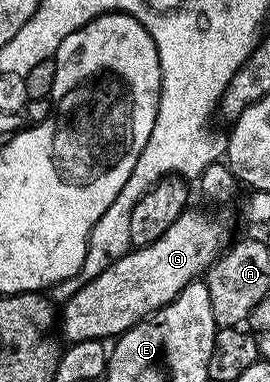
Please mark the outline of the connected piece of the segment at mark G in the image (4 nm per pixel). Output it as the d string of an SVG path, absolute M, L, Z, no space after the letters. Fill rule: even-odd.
M194 210L182 212L177 222L173 222L173 226L169 226L169 230L165 230L165 234L157 238L157 242L144 244L126 252L123 257L113 262L113 266L109 266L109 270L101 270L101 274L97 274L93 282L81 286L81 290L77 290L73 298L65 301L61 308L61 332L63 328L64 336L62 339L76 344L82 340L106 341L107 336L111 336L110 338L122 336L134 324L161 310L169 302L173 302L173 298L177 298L181 290L185 290L185 286L200 279L224 248L223 228L213 217Z

